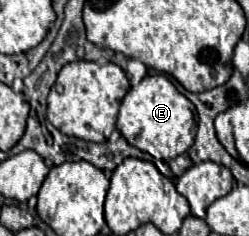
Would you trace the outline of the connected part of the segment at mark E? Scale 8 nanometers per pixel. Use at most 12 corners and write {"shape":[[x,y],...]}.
{"shape":[[165,75],[131,87],[119,133],[157,161],[195,141],[195,113]]}

